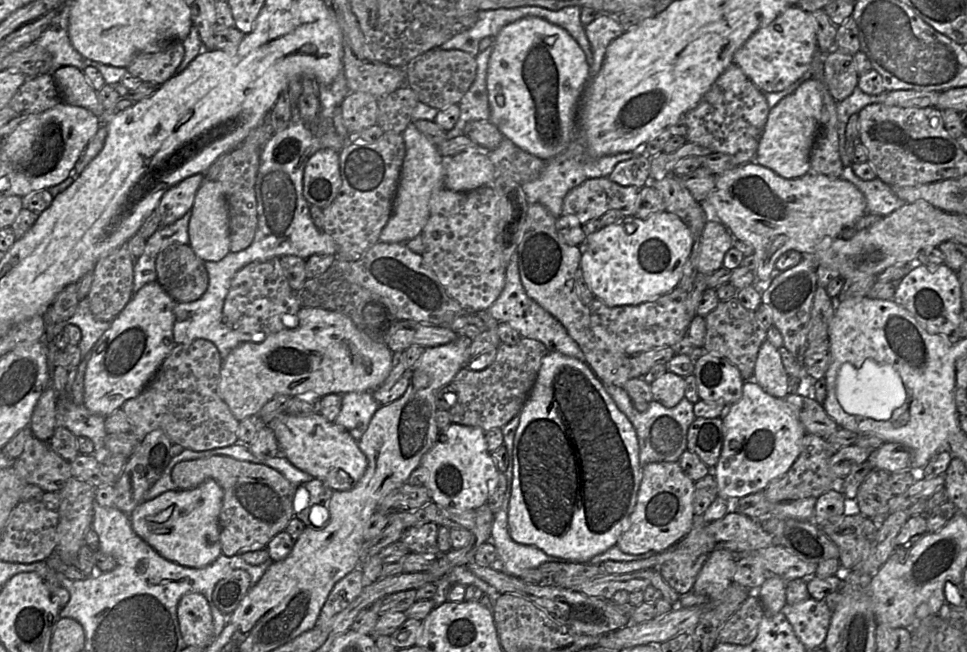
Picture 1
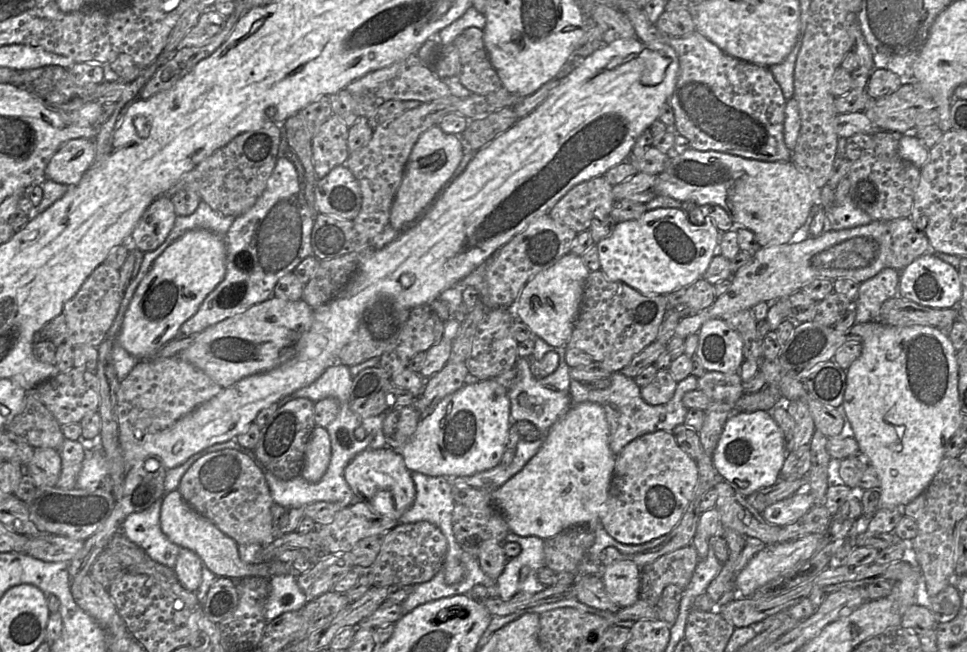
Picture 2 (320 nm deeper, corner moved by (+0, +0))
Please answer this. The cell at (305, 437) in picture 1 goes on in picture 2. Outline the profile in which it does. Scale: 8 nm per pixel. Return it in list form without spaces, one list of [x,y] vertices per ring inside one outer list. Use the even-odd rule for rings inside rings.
[[[389,447],[362,451],[346,466],[344,476],[357,501],[367,502],[375,511],[389,518],[399,520],[414,503],[416,488],[411,471],[402,455]]]

